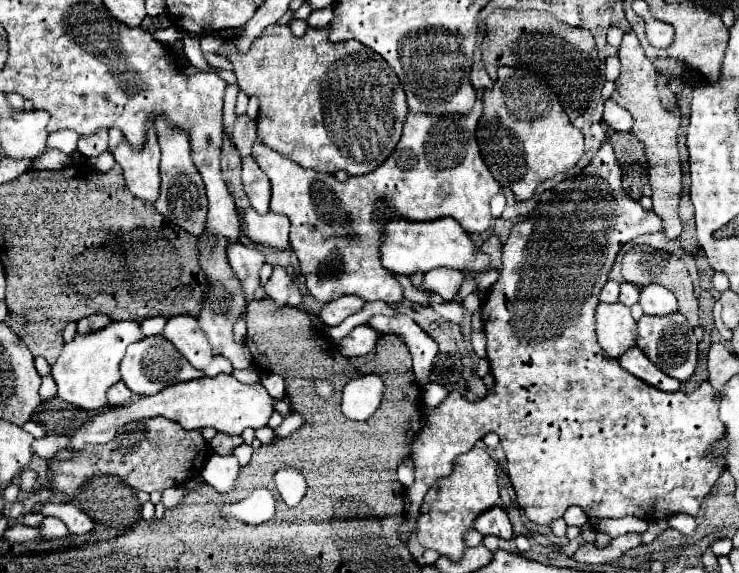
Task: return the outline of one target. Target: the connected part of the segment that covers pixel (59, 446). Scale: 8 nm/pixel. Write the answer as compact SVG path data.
M45 434L43 438L35 440L33 446L41 448L41 456L45 456L47 460L51 460L57 452L61 450L71 450L71 436L69 434Z

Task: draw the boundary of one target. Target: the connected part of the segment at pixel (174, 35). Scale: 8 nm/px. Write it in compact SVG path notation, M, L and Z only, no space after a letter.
M171 26L167 30L161 30L161 32L155 32L155 38L165 44L165 46L173 46L177 40L183 38L183 30L179 30L177 26Z

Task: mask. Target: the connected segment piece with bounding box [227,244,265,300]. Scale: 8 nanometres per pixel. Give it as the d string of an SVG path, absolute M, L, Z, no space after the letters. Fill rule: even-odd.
M231 244L227 248L227 258L235 276L241 280L243 290L247 292L247 298L253 300L253 292L259 286L259 270L265 264L265 256L251 246Z

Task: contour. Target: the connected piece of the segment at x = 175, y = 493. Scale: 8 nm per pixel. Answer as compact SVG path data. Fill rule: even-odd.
M181 486L167 488L167 490L163 490L163 498L161 498L161 502L163 502L167 508L171 508L171 506L175 506L175 504L183 498L183 494L185 494L185 490L183 490Z

